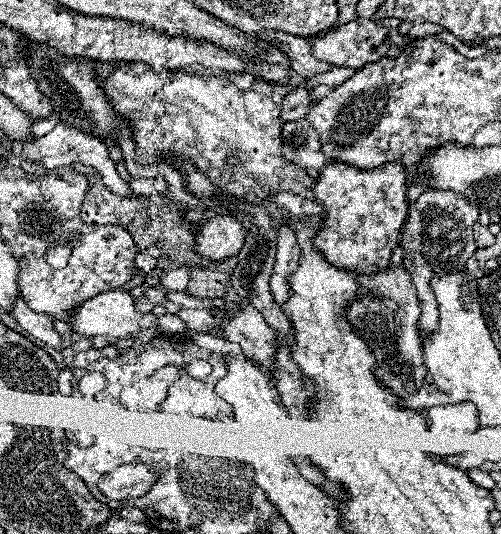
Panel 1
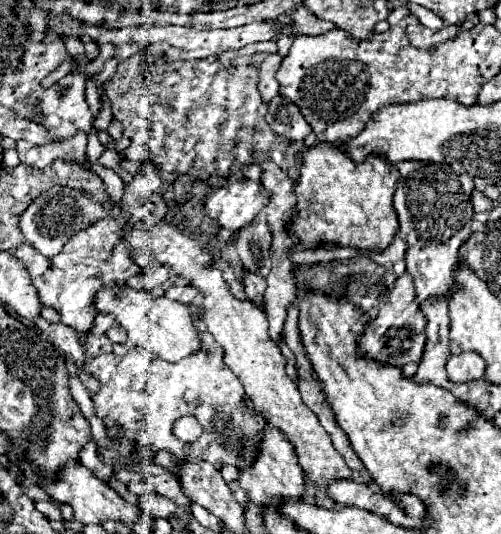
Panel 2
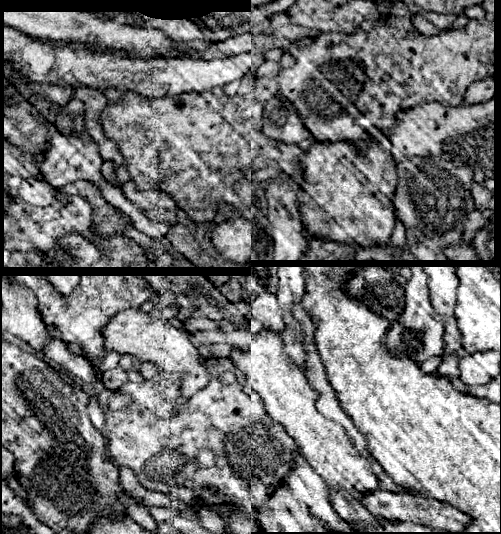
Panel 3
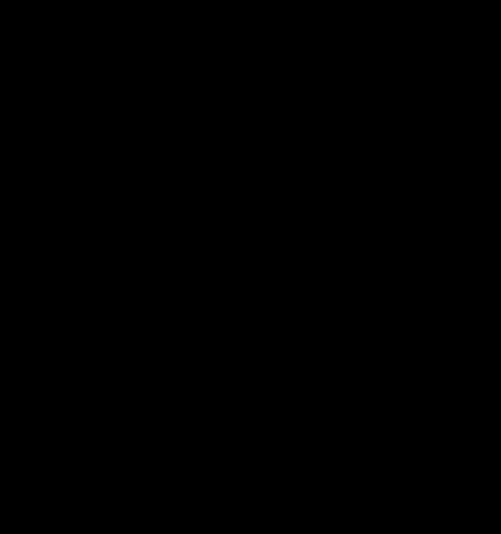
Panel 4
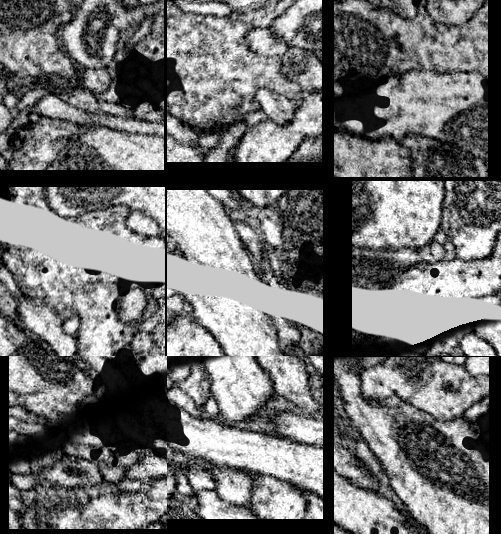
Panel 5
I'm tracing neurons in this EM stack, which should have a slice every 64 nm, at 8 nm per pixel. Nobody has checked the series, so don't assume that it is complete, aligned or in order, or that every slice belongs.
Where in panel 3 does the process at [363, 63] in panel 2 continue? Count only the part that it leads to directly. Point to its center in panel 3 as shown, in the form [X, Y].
[343, 85]

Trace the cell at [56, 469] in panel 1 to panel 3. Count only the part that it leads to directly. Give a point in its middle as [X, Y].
[37, 411]

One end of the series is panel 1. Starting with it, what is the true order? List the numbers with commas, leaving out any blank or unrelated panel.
1, 3, 2, 5

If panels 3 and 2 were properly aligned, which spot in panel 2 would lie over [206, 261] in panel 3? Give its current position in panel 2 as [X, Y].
[192, 230]

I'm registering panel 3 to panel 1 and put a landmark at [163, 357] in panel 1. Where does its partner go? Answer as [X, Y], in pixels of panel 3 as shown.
[187, 370]

